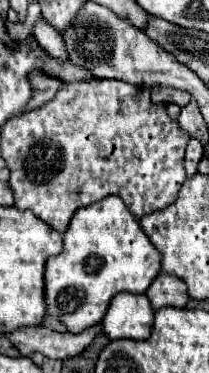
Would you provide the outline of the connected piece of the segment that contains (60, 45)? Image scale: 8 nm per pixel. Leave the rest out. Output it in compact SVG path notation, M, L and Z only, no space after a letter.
M40 17L40 21L34 25L34 31L32 31L32 33L36 33L40 45L42 45L52 57L56 57L56 59L62 61L62 63L70 63L68 51L66 51L66 47L64 47L64 39L52 29L52 25L46 25L46 21L44 21L42 17Z

